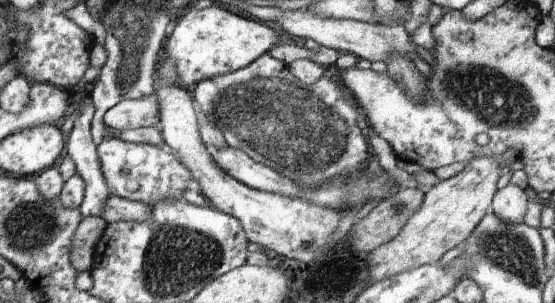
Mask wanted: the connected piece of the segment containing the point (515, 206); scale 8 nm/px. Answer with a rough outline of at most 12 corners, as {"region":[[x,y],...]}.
{"region":[[508,184],[490,209],[507,225],[524,223],[528,199]]}

